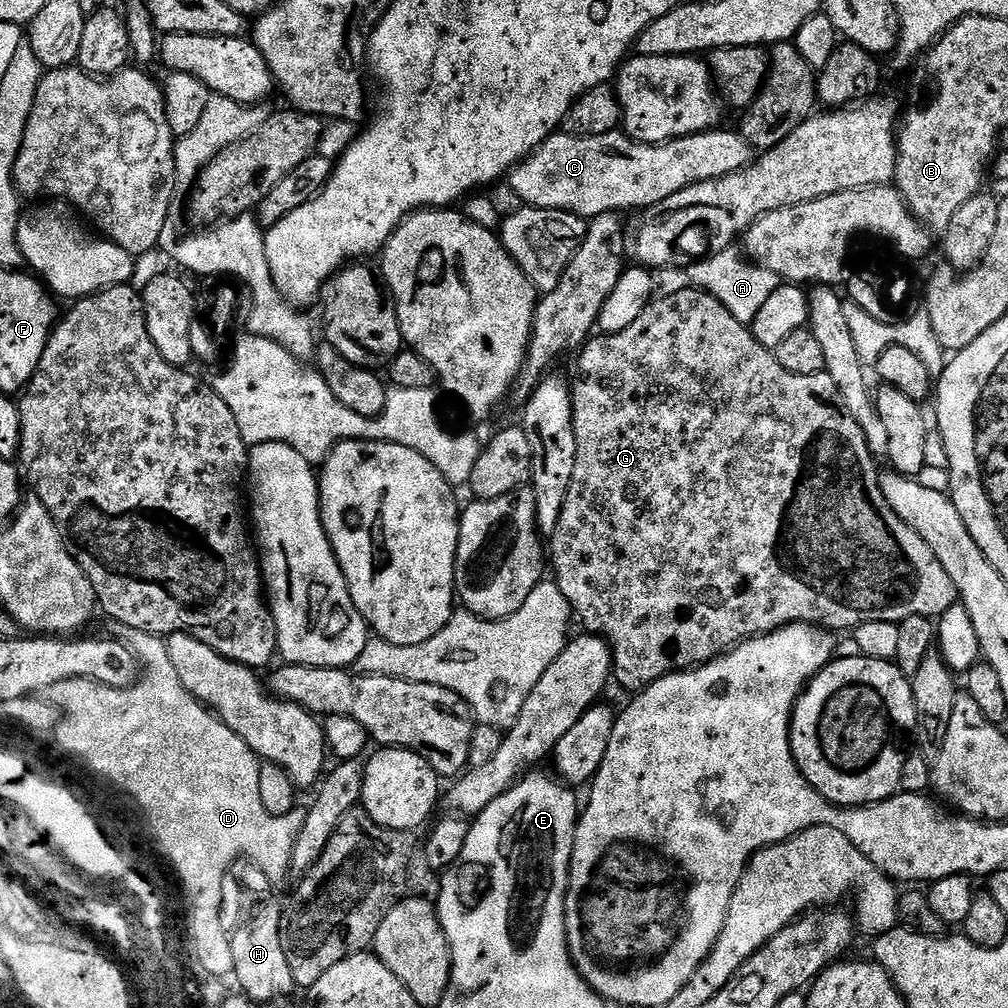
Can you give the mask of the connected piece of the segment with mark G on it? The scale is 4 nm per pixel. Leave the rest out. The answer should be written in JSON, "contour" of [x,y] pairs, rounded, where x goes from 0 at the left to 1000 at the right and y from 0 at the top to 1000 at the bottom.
{"contour":[[[686,284],[675,288],[673,292],[665,295],[648,297],[643,307],[633,314],[621,327],[608,329],[606,331],[591,331],[584,336],[578,345],[574,346],[575,358],[571,361],[571,378],[566,378],[567,387],[567,426],[571,432],[571,453],[569,454],[569,474],[565,478],[565,486],[562,490],[562,498],[558,502],[558,514],[554,514],[552,528],[546,533],[546,563],[552,566],[550,578],[556,582],[558,589],[567,601],[572,616],[580,619],[584,628],[598,631],[607,640],[607,654],[609,656],[609,675],[615,678],[623,686],[630,688],[644,683],[649,677],[653,677],[658,671],[667,667],[681,667],[702,659],[726,646],[731,639],[738,638],[748,631],[759,631],[762,627],[771,627],[782,619],[809,619],[814,623],[830,625],[829,623],[841,623],[847,625],[853,619],[859,617],[879,617],[880,619],[892,620],[893,616],[908,611],[924,611],[931,613],[942,601],[949,598],[950,590],[946,577],[938,569],[935,559],[927,552],[923,542],[913,533],[908,526],[895,516],[884,505],[873,481],[874,465],[869,465],[870,453],[866,452],[861,445],[861,439],[857,434],[855,423],[847,419],[847,411],[839,407],[839,399],[835,391],[831,391],[831,383],[827,375],[819,368],[812,371],[784,371],[784,367],[776,367],[767,346],[756,343],[748,335],[743,322],[732,319],[712,296],[708,296],[703,290],[696,290],[693,286]]]}

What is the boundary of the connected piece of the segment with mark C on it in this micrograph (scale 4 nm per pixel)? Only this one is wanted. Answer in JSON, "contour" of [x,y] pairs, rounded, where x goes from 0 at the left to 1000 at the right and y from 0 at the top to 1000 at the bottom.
{"contour":[[[618,130],[592,135],[564,135],[553,133],[547,135],[540,144],[533,147],[513,163],[502,176],[502,183],[508,186],[510,193],[526,206],[545,206],[568,210],[570,214],[588,216],[602,210],[620,212],[626,206],[642,208],[653,200],[665,196],[665,192],[673,192],[673,188],[695,183],[701,179],[711,179],[741,167],[748,159],[748,148],[740,136],[733,130],[693,131],[683,135],[680,139],[667,139],[664,143],[638,143],[626,139]]]}

